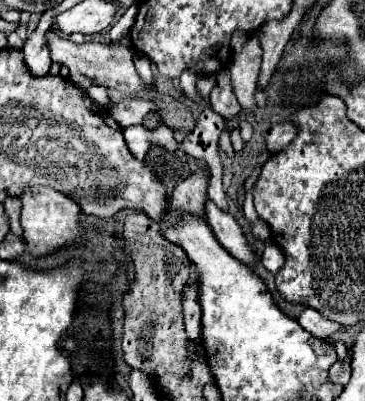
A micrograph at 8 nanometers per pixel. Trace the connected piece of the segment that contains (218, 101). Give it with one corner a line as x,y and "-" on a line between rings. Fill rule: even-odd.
217,74
217,82
209,94
211,100
211,108
221,114
225,120
235,120
237,114
241,112
241,106
233,94
233,86
229,82
229,74
-
225,76
225,78
223,78

